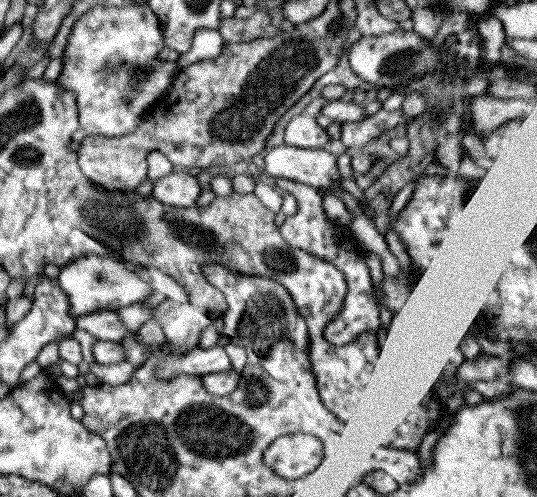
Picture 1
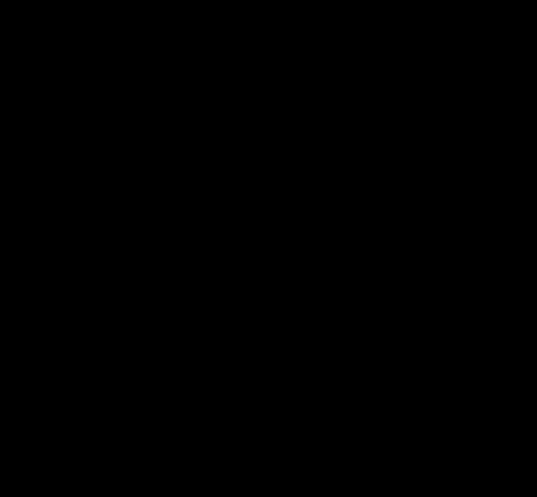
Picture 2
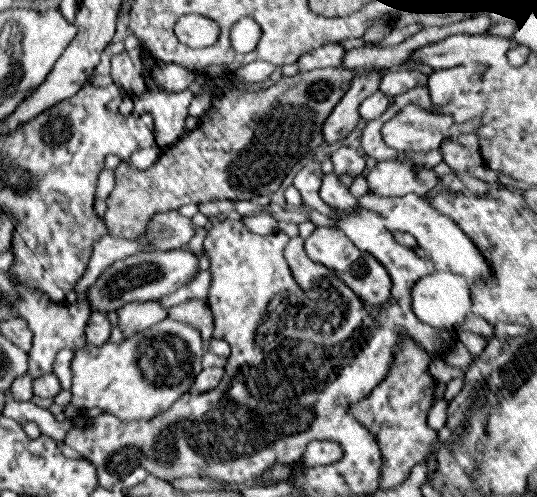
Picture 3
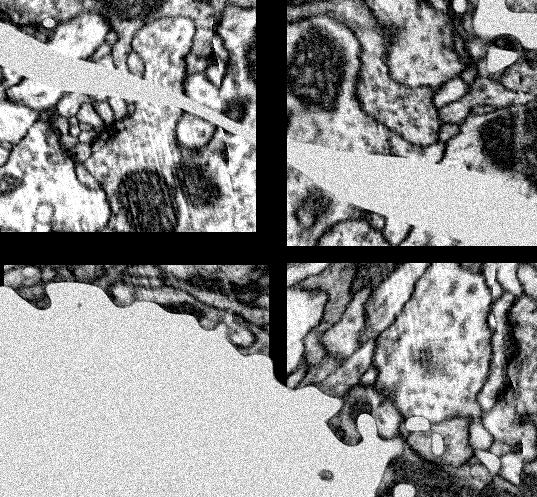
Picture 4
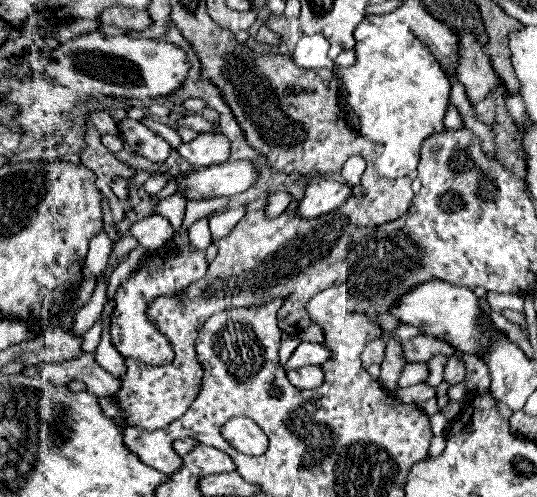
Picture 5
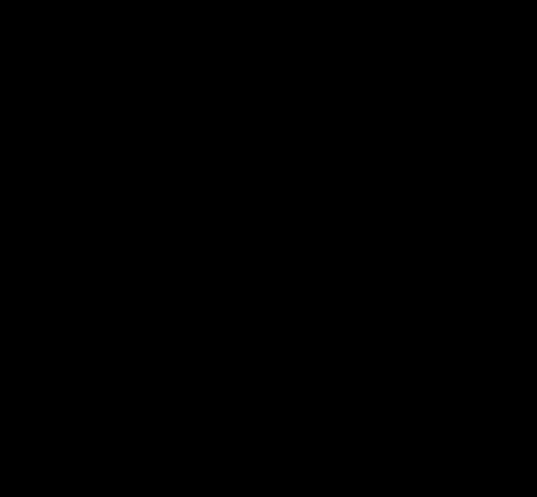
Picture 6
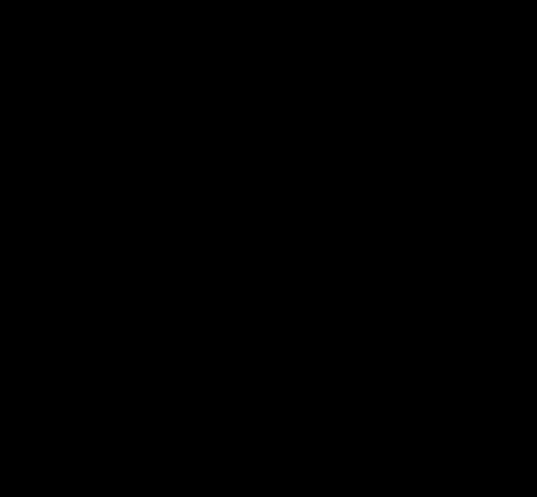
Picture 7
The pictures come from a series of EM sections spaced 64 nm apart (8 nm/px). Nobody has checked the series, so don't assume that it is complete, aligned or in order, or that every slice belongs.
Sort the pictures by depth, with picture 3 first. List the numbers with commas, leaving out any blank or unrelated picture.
3, 1, 5, 4

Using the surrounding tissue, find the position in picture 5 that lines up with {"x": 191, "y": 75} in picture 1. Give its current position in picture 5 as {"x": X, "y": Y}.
{"x": 324, "y": 83}

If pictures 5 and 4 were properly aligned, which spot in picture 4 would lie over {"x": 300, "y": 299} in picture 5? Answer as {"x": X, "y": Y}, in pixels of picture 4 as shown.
{"x": 199, "y": 20}

